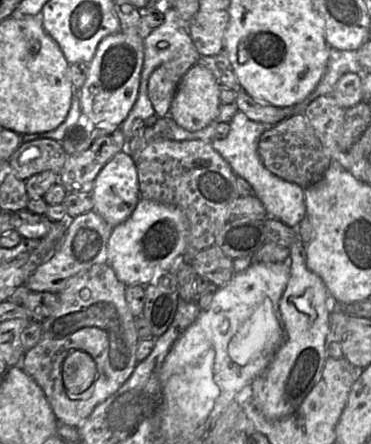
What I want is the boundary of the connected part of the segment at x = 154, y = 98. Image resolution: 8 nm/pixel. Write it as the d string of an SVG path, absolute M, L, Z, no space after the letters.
M192 51L161 64L151 73L148 79L148 97L159 118L169 115L179 82L185 73L198 63L200 57L198 51Z

